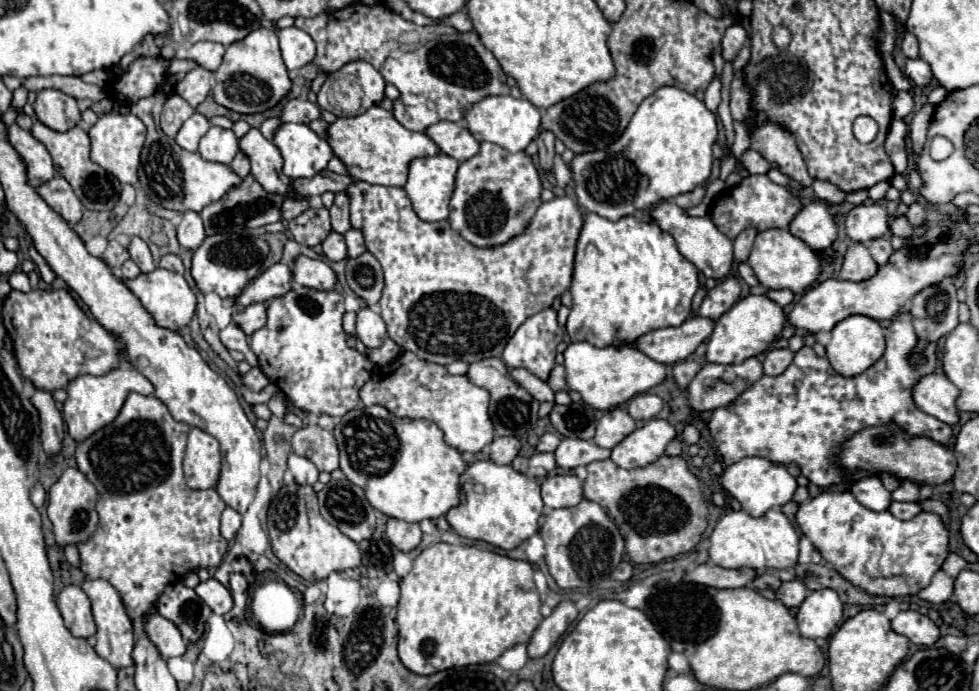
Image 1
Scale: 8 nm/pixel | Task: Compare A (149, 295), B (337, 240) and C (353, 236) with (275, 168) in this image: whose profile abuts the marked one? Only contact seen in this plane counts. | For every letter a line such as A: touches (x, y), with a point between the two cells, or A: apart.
A: apart
B: apart
C: apart

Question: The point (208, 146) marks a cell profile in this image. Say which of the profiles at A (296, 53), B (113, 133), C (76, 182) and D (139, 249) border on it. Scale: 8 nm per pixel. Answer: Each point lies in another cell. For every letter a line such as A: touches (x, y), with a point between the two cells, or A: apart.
A: apart
B: apart
C: apart
D: apart

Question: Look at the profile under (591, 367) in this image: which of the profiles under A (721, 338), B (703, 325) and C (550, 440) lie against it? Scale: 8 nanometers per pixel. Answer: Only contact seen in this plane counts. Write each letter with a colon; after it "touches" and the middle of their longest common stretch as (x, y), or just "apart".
A: apart
B: touches (648, 356)
C: apart

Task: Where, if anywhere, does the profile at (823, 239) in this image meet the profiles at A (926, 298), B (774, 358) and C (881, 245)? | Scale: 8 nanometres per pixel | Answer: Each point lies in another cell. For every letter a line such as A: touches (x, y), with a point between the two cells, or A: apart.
A: apart
B: apart
C: apart

